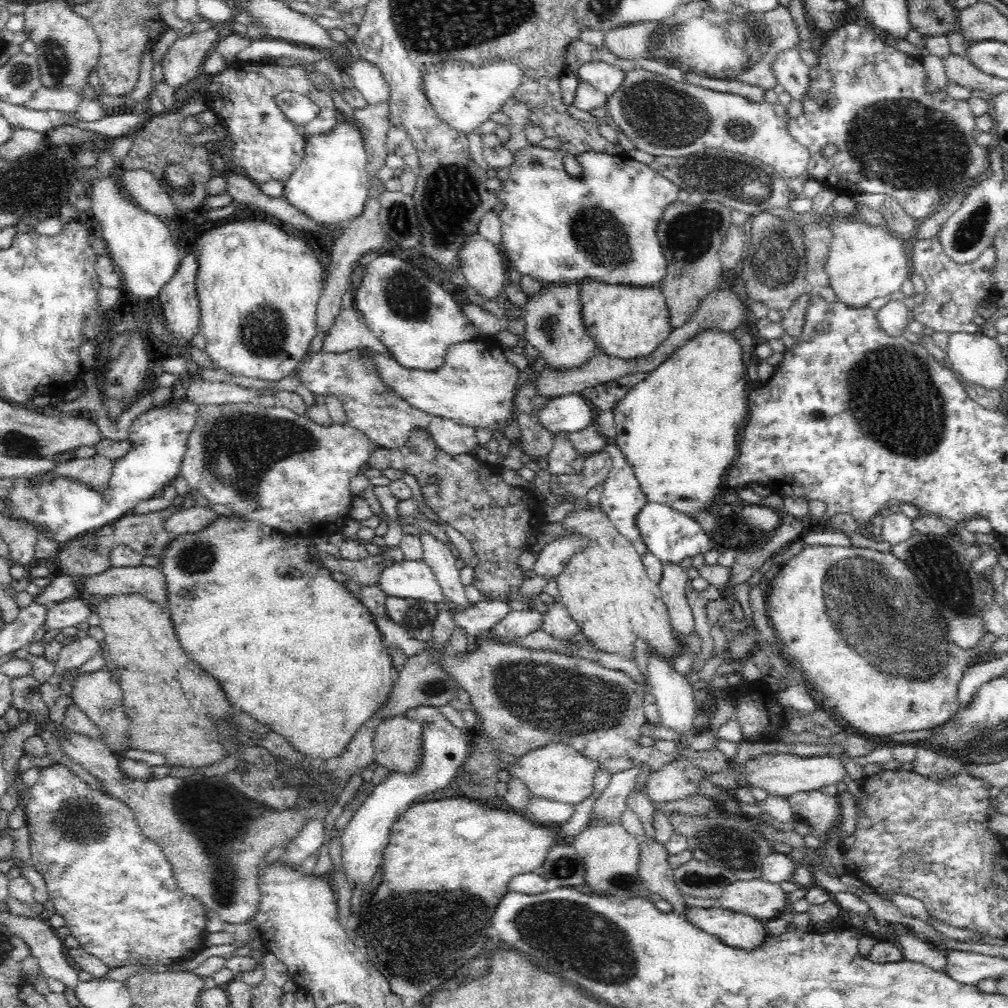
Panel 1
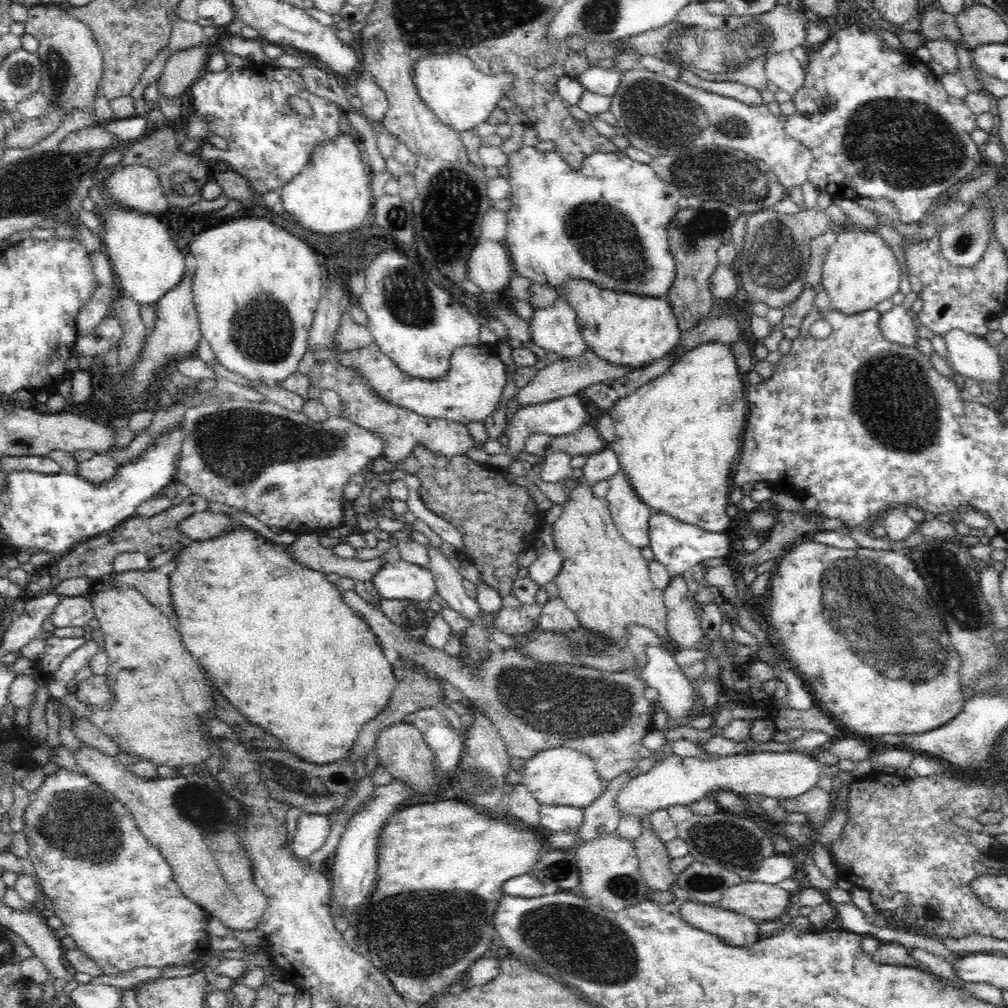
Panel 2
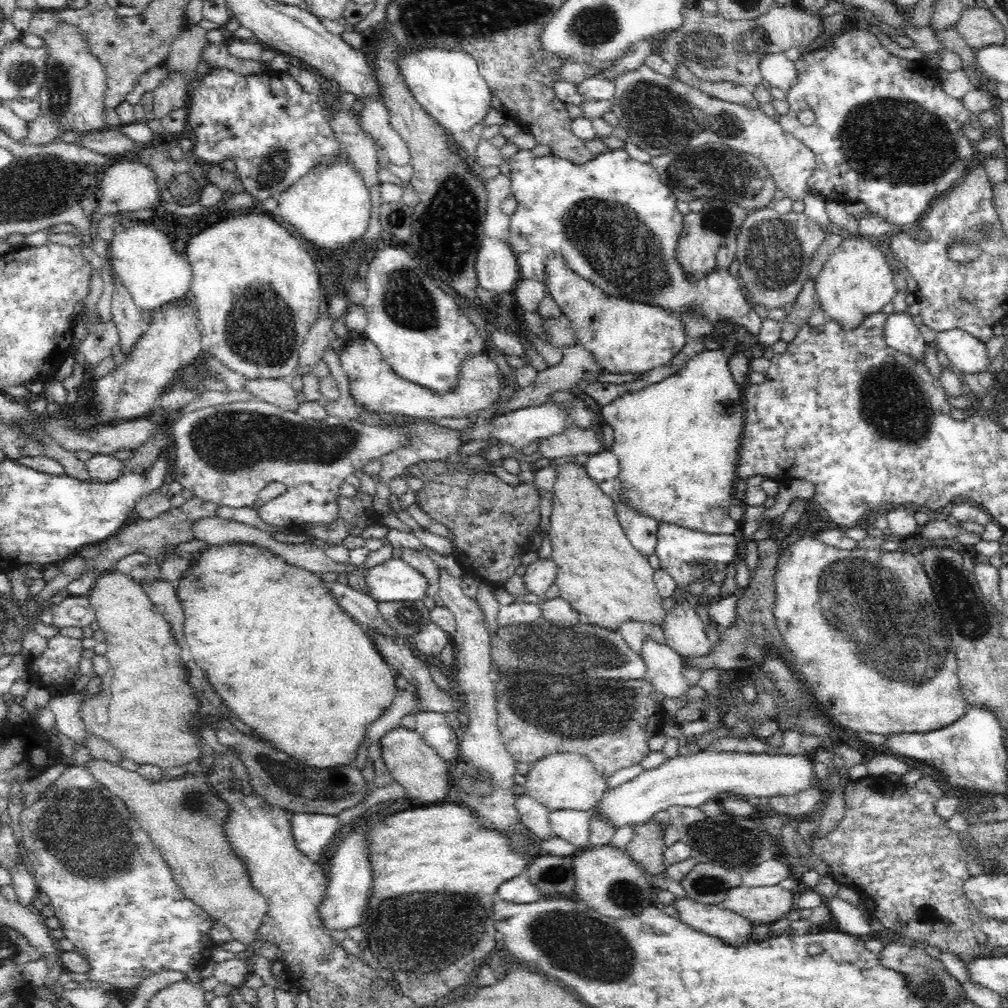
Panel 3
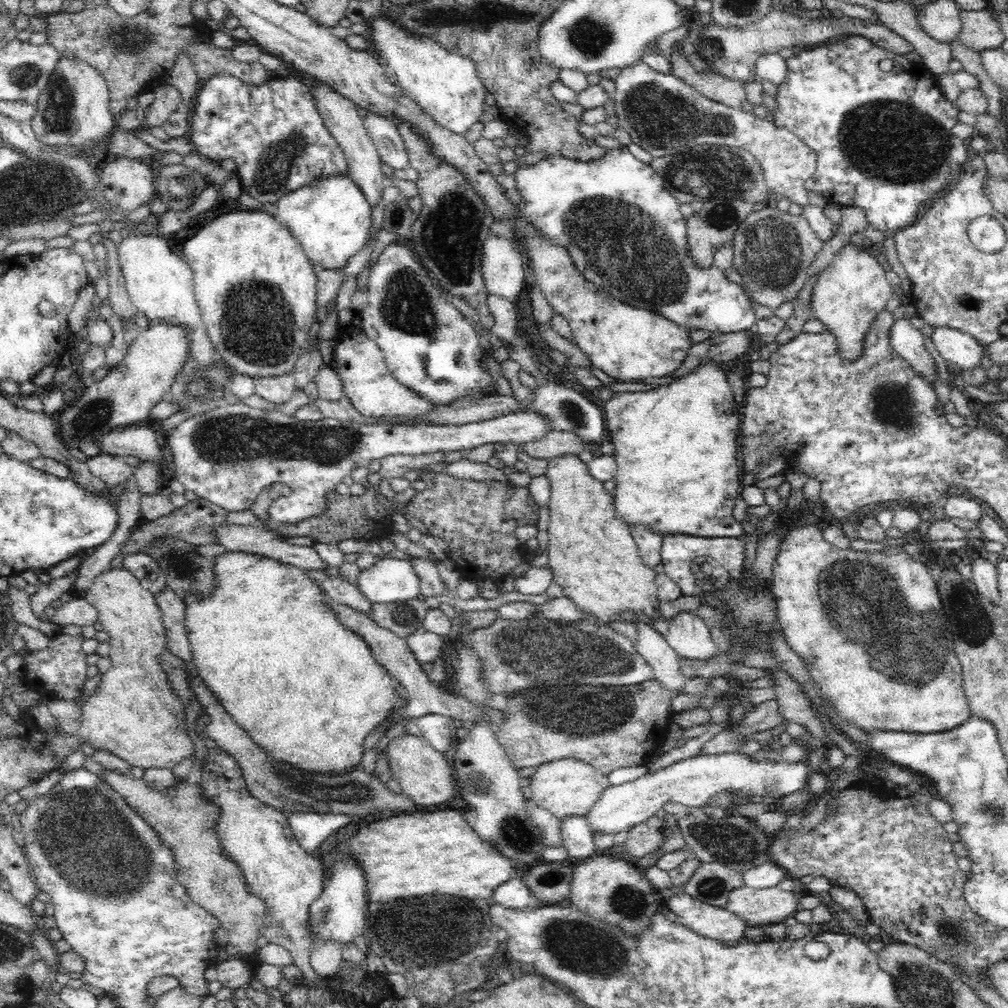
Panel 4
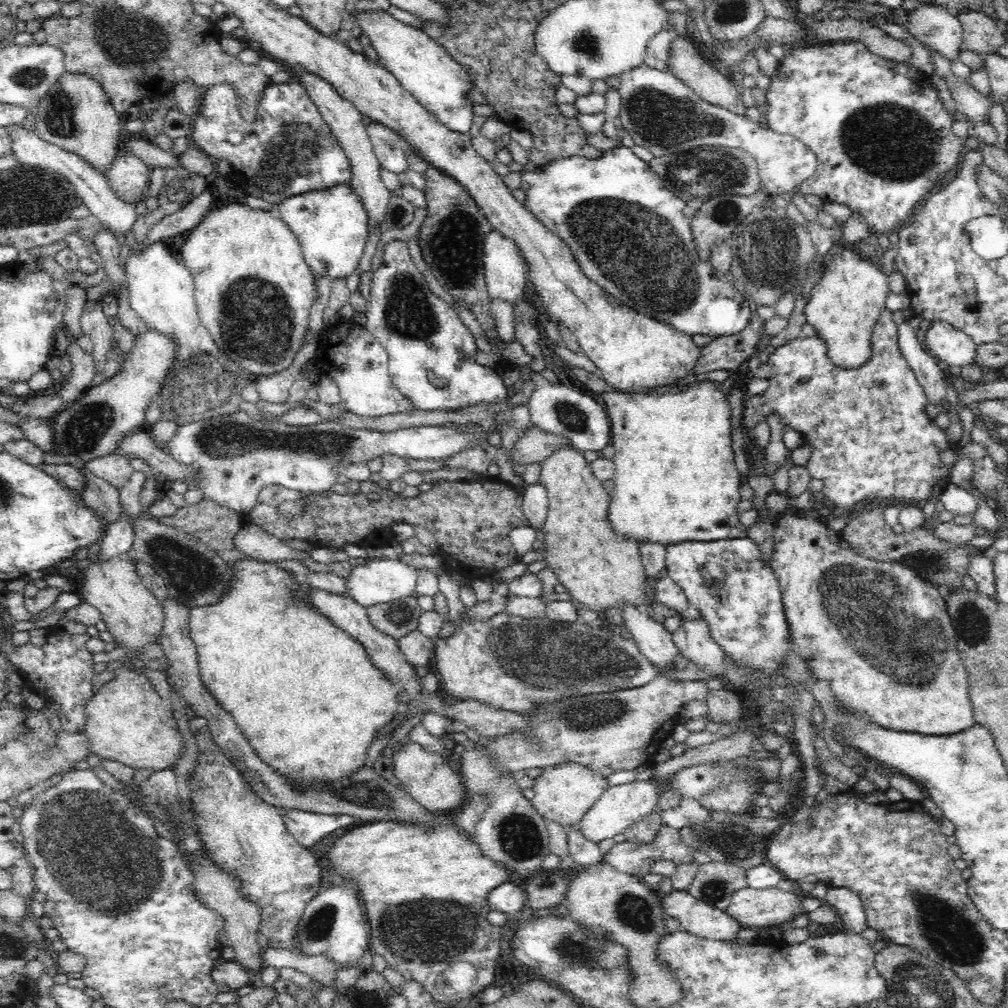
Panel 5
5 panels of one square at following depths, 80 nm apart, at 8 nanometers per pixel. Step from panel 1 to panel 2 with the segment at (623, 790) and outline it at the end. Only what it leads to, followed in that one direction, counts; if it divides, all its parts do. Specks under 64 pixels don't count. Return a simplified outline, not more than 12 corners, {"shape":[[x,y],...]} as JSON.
{"shape":[[616,775],[605,791],[583,809],[580,840],[618,828],[614,800],[632,776]]}

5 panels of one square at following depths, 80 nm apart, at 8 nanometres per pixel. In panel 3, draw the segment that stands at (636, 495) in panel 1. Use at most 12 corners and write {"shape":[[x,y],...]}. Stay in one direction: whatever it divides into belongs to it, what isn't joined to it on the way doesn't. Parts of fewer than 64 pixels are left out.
{"shape":[[614,496],[618,522],[647,558],[655,553],[657,522]]}

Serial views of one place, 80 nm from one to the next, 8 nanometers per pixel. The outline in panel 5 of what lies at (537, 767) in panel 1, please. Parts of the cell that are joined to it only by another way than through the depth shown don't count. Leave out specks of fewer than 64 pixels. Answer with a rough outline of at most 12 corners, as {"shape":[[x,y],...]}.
{"shape":[[578,764],[549,766],[531,804],[568,826],[598,802],[608,779]]}

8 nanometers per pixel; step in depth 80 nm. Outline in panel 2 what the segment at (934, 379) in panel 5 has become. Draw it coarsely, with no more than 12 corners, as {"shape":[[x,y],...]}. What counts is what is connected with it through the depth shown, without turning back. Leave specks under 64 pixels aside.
{"shape":[[903,304],[881,314],[888,341],[917,347],[918,331]]}

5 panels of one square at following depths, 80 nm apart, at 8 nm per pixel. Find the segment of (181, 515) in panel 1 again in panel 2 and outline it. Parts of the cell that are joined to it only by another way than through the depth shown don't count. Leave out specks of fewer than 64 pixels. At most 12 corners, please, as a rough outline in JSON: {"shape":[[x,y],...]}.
{"shape":[[196,512],[180,521],[186,539],[210,539],[247,527],[224,513]]}

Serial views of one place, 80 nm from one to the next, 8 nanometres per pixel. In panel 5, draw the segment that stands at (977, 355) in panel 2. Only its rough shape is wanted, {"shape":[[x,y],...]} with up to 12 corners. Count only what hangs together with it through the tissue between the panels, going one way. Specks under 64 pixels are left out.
{"shape":[[941,319],[925,332],[930,356],[948,367],[974,364],[977,344]]}

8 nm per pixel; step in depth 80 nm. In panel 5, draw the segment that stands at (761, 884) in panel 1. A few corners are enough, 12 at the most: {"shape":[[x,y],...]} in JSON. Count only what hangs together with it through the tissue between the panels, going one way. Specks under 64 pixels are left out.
{"shape":[[746,887],[725,912],[746,929],[792,922],[803,911],[796,891]]}

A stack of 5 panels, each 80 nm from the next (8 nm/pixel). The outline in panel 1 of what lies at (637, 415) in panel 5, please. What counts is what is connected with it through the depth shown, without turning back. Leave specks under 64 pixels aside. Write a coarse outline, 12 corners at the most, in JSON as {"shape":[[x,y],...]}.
{"shape":[[696,333],[614,413],[647,501],[727,510],[749,413],[740,342]]}

